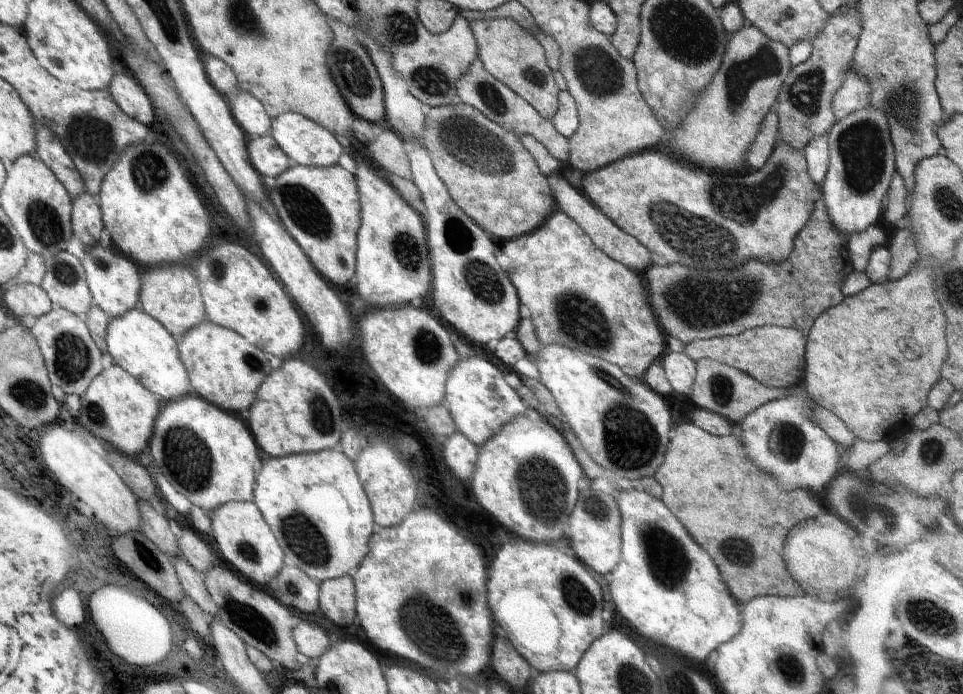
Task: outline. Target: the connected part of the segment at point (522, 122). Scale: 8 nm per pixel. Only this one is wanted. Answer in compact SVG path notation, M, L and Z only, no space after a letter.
M476 56L476 60L470 64L468 72L458 78L456 92L462 103L476 108L486 118L490 118L498 126L502 126L504 130L512 132L518 138L524 136L524 134L536 138L556 160L560 160L561 164L568 163L569 139L554 128L552 121L542 118L526 100L518 96L513 90L510 90L503 82L494 78L489 72L486 72L480 56Z

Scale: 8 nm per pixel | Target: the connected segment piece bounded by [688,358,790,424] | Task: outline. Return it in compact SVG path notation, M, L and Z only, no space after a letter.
M710 358L695 361L695 367L696 376L688 394L690 400L698 408L719 414L729 419L733 424L741 423L746 418L746 415L760 408L760 406L768 404L768 402L786 398L786 394L790 390L790 388L770 388L754 380L753 376L748 376L741 370L736 370L736 368L716 362Z

